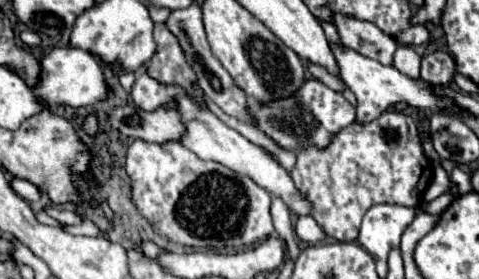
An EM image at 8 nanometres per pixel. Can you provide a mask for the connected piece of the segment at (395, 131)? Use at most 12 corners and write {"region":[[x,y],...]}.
{"region":[[385,111],[291,177],[313,219],[357,241],[373,205],[417,207],[429,167],[417,123]]}

